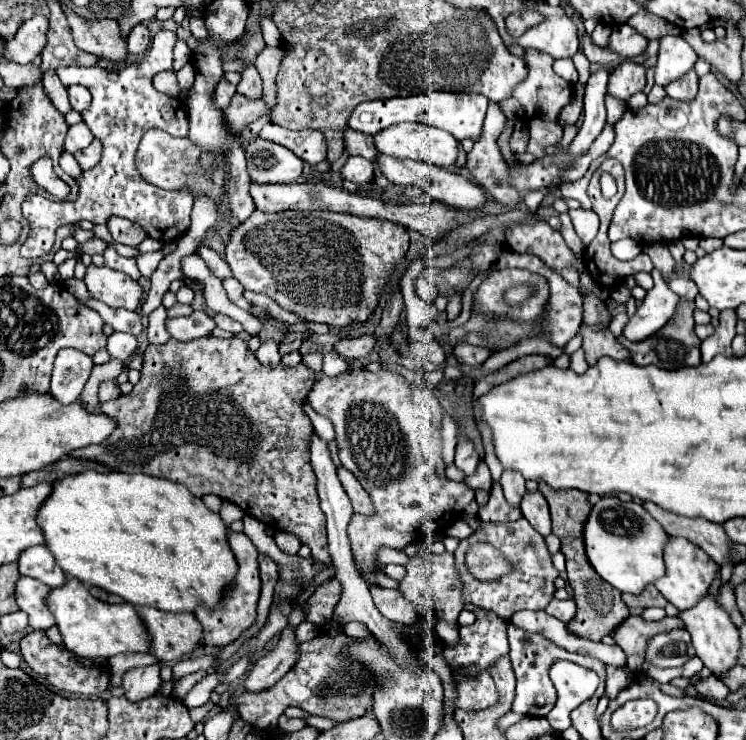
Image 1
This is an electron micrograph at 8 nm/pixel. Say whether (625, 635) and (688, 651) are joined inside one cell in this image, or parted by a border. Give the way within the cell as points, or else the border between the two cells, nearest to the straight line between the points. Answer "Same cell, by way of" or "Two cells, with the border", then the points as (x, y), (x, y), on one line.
Two cells, with the border (646, 663), (647, 647), (649, 641), (655, 635), (658, 635), (659, 633), (684, 628)

